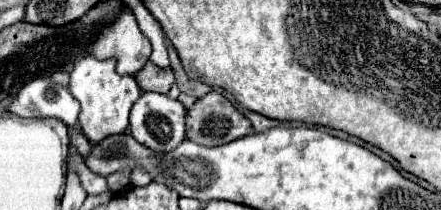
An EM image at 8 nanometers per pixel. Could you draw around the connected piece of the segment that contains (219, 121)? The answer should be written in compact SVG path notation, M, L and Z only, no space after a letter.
M217 91L195 101L185 119L187 139L203 147L231 143L251 133L251 123Z

